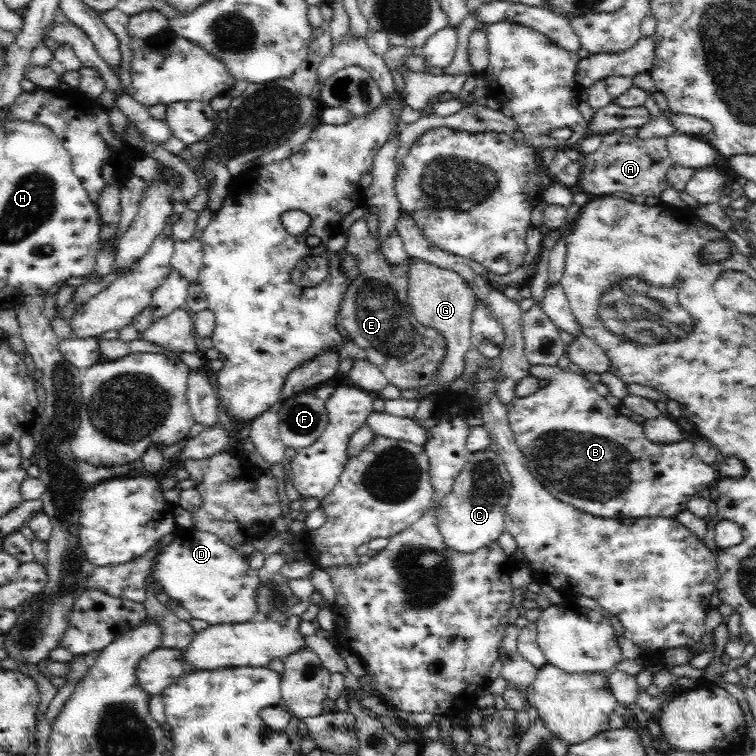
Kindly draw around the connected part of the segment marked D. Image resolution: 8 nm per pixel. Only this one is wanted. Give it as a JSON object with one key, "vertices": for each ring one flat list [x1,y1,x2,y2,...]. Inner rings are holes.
{"vertices":[[178,528,171,543,162,546,161,551,155,554,149,576,153,580,153,587,159,588,168,598,188,609,193,618,202,619,208,625,244,624,260,619,256,601,259,574,243,560,236,549,230,548,213,534]]}

